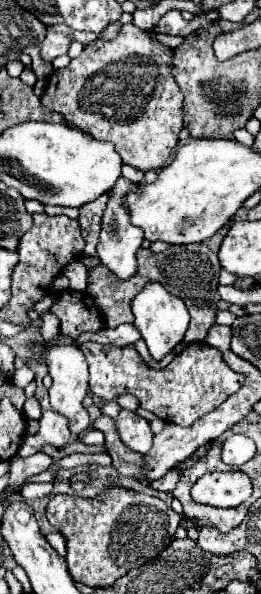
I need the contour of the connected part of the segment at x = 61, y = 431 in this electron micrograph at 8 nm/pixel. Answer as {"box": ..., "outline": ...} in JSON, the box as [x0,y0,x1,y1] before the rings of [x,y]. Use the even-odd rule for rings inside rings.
{"box":[19,411,69,457],"outline":[[[43,411],[39,419],[41,427],[35,435],[23,435],[23,443],[19,447],[19,455],[29,457],[33,453],[41,453],[43,447],[63,449],[69,443],[69,429],[67,419],[55,411]]]}

